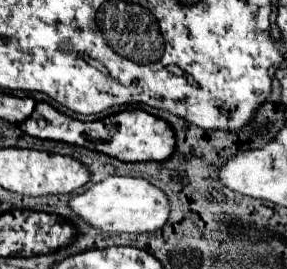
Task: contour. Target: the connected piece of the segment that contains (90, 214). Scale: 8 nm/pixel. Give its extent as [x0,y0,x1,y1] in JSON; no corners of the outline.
[69,177,171,233]

